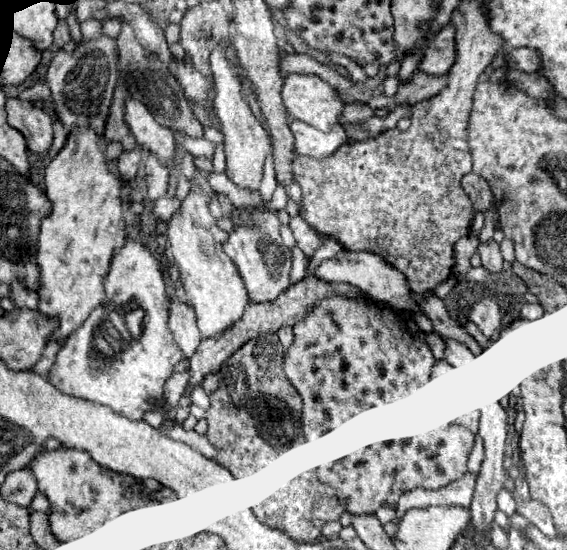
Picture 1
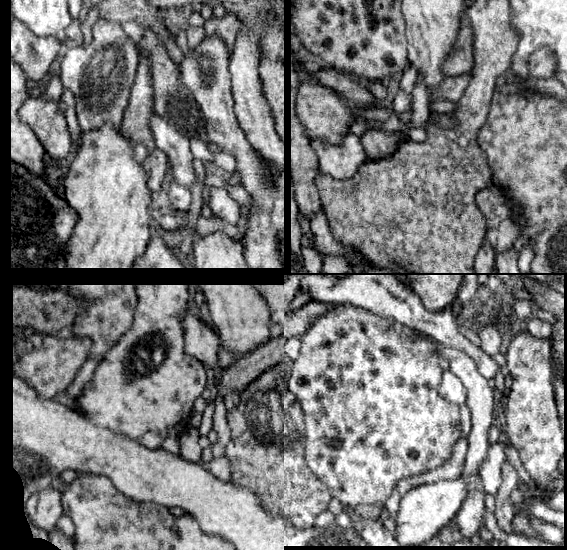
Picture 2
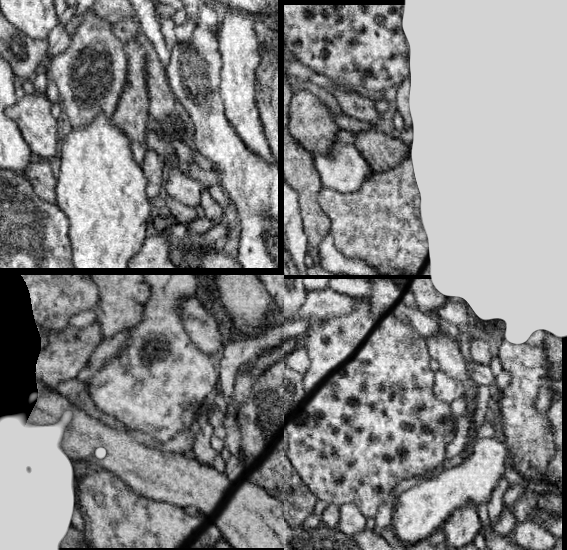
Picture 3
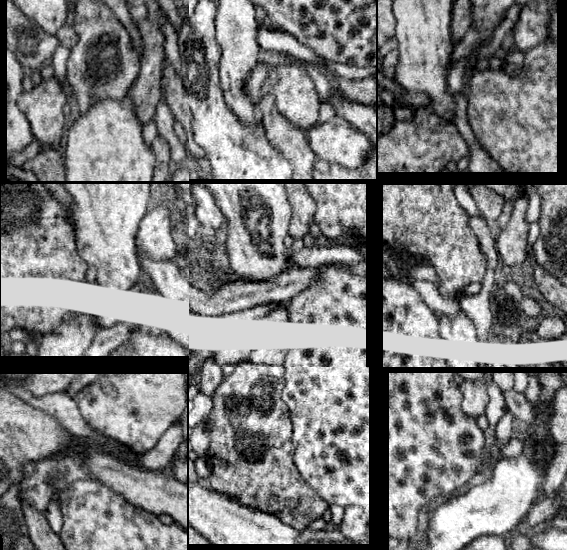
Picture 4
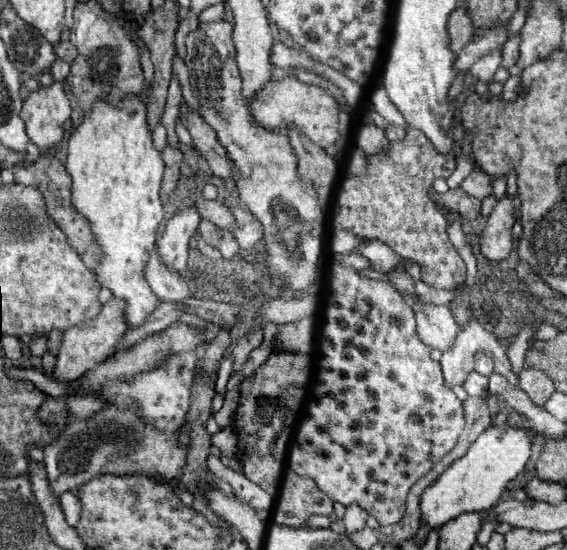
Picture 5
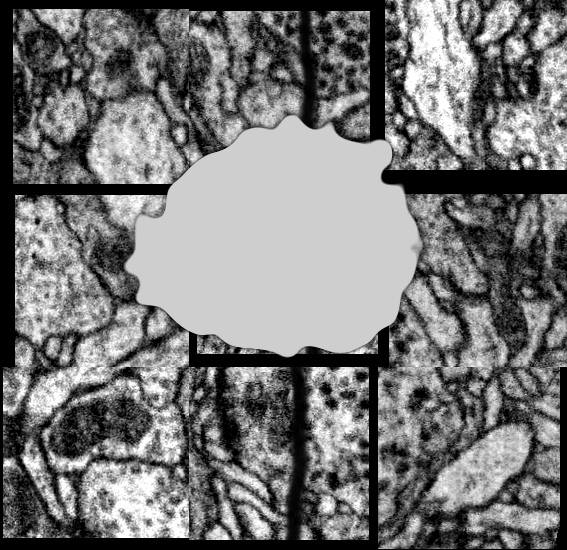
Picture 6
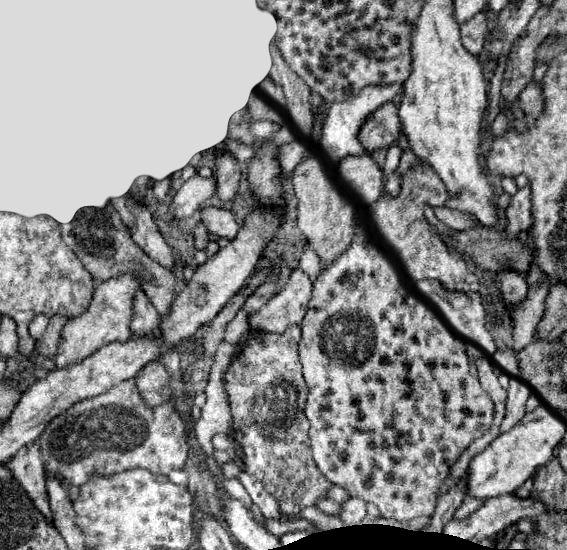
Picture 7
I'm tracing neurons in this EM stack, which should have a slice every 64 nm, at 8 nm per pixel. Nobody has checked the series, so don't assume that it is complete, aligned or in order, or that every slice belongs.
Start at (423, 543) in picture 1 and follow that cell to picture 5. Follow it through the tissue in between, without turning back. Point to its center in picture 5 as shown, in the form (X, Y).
(477, 482)

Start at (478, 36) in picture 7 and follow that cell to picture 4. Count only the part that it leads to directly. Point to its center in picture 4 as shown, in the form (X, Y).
(460, 15)

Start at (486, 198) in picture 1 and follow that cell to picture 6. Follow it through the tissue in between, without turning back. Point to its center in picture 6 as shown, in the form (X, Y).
(473, 218)

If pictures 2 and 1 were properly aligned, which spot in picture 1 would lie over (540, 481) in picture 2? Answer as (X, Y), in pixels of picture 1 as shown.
(554, 506)

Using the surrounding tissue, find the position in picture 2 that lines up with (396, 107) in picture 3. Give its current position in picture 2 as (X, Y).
(398, 95)

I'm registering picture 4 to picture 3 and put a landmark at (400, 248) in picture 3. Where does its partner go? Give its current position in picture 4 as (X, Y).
(397, 227)

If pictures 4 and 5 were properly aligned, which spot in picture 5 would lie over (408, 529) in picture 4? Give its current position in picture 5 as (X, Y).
(391, 512)

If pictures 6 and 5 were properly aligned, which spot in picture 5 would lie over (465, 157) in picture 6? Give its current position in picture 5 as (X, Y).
(451, 166)

